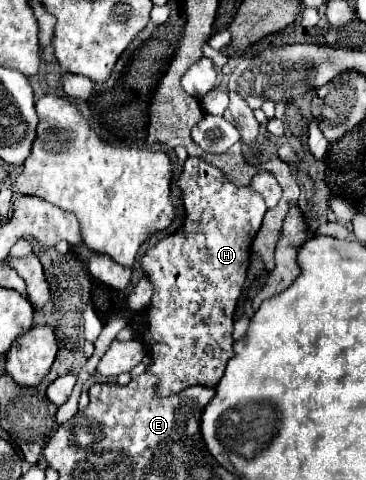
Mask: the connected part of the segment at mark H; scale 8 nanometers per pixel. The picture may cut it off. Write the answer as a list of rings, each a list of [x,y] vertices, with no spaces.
[[[188,158],[184,162],[176,184],[184,206],[184,222],[176,232],[160,238],[140,258],[144,278],[150,280],[154,288],[148,304],[146,332],[140,336],[140,340],[146,350],[146,372],[152,372],[158,378],[158,396],[172,396],[188,386],[214,388],[220,382],[226,362],[232,356],[234,310],[246,280],[250,248],[268,210],[262,196],[252,192],[250,186],[230,184],[218,168],[200,158]]]

